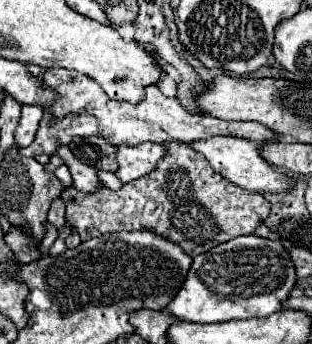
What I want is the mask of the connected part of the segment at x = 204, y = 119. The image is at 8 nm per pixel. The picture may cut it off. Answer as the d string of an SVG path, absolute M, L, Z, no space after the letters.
M47 68L43 72L43 80L49 88L55 88L57 94L63 100L57 100L51 110L47 112L49 116L65 116L69 112L73 114L81 114L83 110L87 114L93 114L99 120L99 128L101 128L101 136L117 146L117 144L141 144L141 142L171 142L171 140L179 140L179 142L193 142L193 140L207 140L211 136L237 136L237 138L245 138L245 140L253 140L253 142L269 142L275 140L277 136L257 124L257 122L233 122L233 120L217 120L209 114L189 114L177 98L167 98L155 84L151 84L149 88L145 88L145 98L139 104L129 104L129 102L119 102L119 100L109 100L109 96L105 96L105 92L99 88L97 82L87 80L85 74L77 74L73 70L65 70L65 68Z

